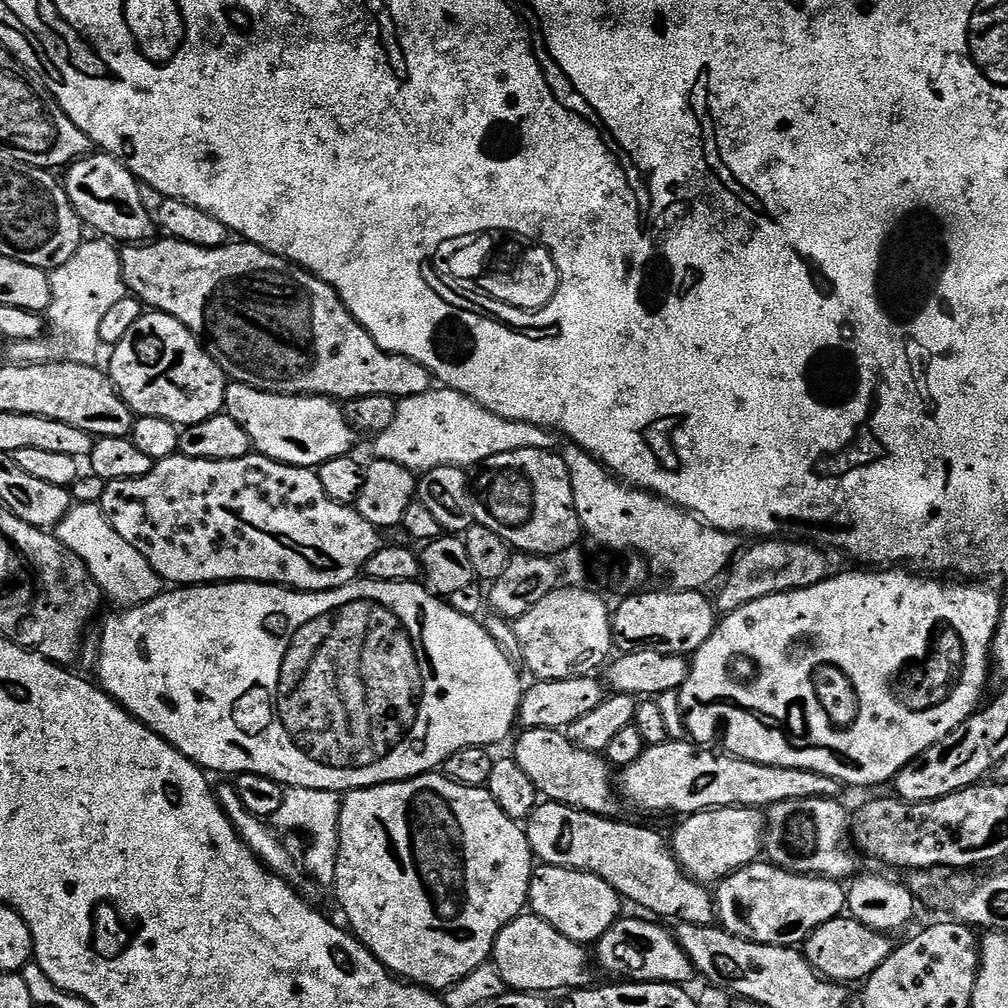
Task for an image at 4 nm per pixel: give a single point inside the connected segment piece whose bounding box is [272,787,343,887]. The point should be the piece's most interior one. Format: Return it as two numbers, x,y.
317,813

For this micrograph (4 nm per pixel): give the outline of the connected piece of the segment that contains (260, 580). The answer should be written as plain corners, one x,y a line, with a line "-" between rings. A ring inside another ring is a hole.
175,454
164,460
157,460
152,465
150,474
142,478
129,480
109,480
104,485
104,493
99,502
104,517
154,566
156,573
172,586
199,586
201,584
226,584
229,582
247,582
249,584
274,584
297,592
328,592
332,588
341,588
352,583
363,573
366,562
374,558
382,546
381,533
362,514
356,511
351,503
340,504
323,489
319,475
313,469
299,468
293,464
284,464
280,460
271,460
259,454
249,454
237,460
207,460
190,458

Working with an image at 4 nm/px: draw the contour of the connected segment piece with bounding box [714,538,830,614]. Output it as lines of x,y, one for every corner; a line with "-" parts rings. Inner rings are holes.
764,538
748,552
743,551
728,570
726,582
715,597
715,607
723,613
730,613
749,604
752,596
766,598
779,592
793,592
799,588
809,588
822,582
830,572
828,560
817,545
787,538

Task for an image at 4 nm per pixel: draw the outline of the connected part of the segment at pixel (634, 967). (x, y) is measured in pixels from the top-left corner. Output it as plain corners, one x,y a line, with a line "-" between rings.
627,918
617,920
616,924
614,926
610,926
610,930
606,930
606,934
602,934
602,938
596,941
594,945
594,951
596,951
596,956
594,952
595,963
597,960
597,962
600,963
610,975
612,975
609,977
619,978
624,982
639,982
641,984
678,984
681,986
688,986
688,983
690,983
692,980
692,976
694,977
694,969
692,963
690,962
690,958
684,953
680,943
676,941
675,935
673,935
669,929
667,932
667,930
663,928
663,926
665,927
663,923
653,922
651,919
648,920
627,920

